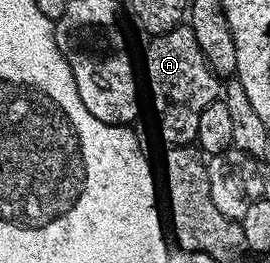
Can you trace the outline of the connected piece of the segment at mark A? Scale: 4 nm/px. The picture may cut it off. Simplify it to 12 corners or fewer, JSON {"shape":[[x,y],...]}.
{"shape":[[192,26],[154,34],[143,79],[152,110],[196,136],[219,76]]}

